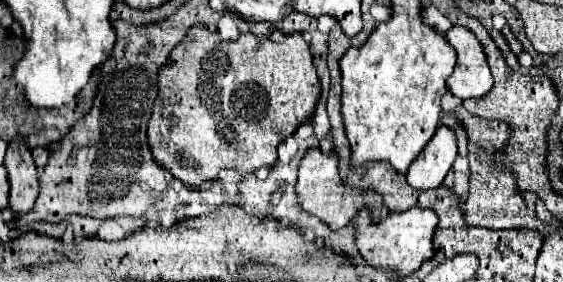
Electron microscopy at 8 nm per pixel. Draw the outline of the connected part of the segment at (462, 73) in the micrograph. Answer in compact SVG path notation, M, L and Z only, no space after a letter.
M452 27L446 39L458 53L454 73L448 77L448 91L460 99L486 95L492 89L492 75L478 37L470 29Z

